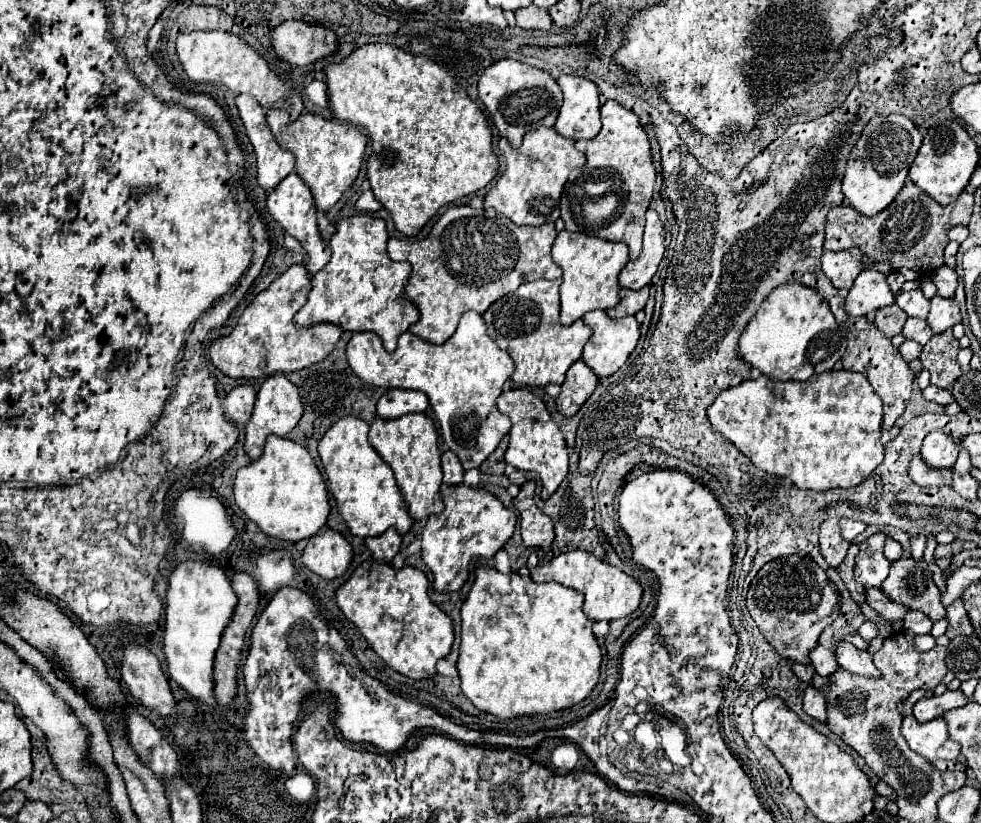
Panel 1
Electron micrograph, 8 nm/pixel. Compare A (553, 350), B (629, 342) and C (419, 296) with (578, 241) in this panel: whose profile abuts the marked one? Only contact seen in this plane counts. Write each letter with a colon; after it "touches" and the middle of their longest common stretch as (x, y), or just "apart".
A: touches (560, 305)
B: touches (592, 311)
C: touches (552, 257)

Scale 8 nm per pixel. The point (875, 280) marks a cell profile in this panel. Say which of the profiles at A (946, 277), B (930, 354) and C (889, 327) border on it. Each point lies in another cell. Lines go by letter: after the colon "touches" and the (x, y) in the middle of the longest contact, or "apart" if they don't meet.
A: apart
B: apart
C: touches (885, 306)

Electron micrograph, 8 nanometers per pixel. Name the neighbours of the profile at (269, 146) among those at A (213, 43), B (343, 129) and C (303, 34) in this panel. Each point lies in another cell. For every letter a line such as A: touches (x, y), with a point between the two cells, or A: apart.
A: touches (254, 98)
B: touches (277, 141)
C: apart

